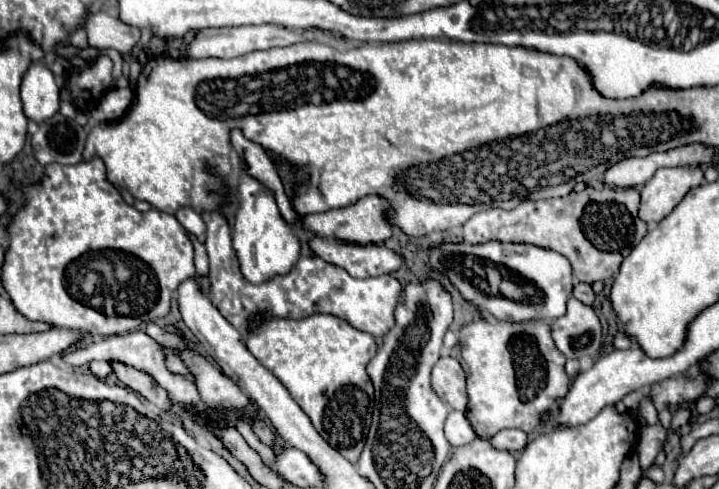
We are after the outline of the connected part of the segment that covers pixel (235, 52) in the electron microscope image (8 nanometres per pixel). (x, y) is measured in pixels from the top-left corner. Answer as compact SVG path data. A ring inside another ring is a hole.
M246 25L246 27L232 27L232 29L200 29L200 33L196 33L194 41L188 45L188 57L190 59L202 59L202 57L222 57L222 59L230 59L230 57L238 57L238 55L246 55L250 51L256 49L272 49L272 47L288 47L300 41L310 41L314 37L314 33L318 33L316 29L306 31L304 35L296 35L284 27L278 25Z

